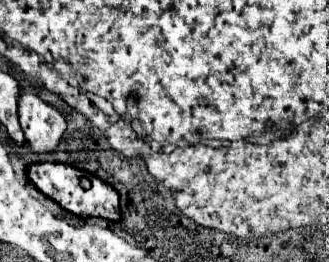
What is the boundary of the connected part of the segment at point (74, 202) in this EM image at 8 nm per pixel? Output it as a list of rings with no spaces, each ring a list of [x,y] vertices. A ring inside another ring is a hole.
[[[45,161],[45,163],[29,165],[27,167],[27,177],[43,195],[57,201],[65,211],[69,211],[73,215],[105,217],[105,219],[111,219],[111,221],[119,221],[119,195],[117,195],[117,191],[109,183],[105,183],[103,179],[99,179],[91,173],[85,173],[85,171],[81,171],[73,165],[67,165],[67,163],[47,163]],[[79,177],[89,177],[91,187],[83,189],[81,183],[79,183]]]

